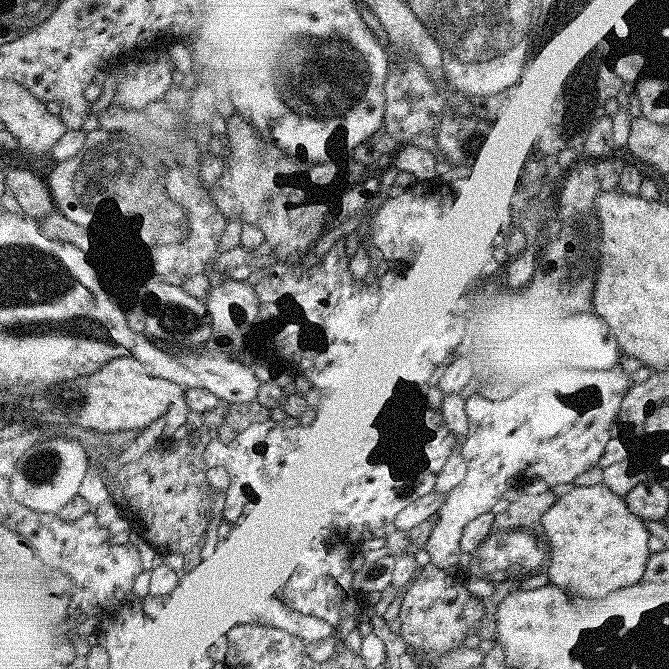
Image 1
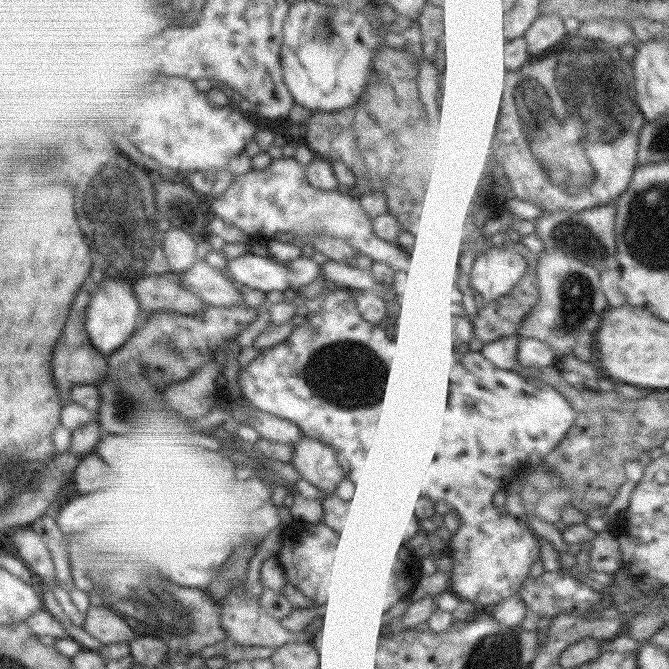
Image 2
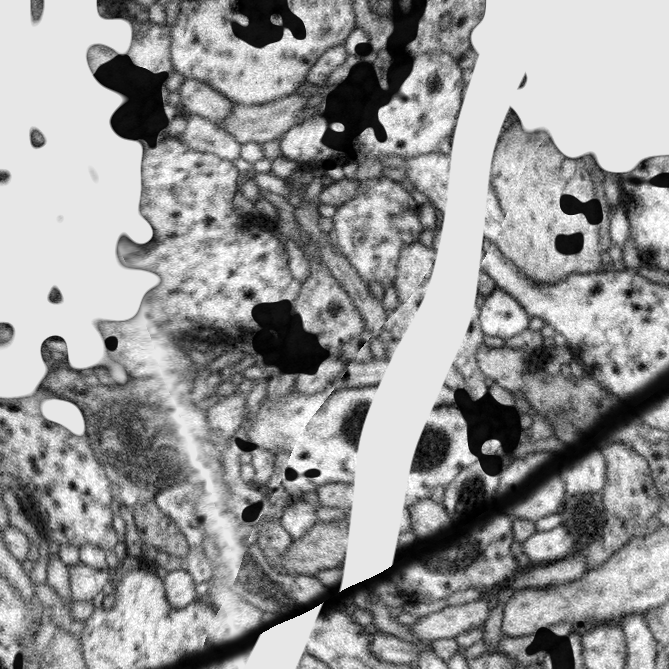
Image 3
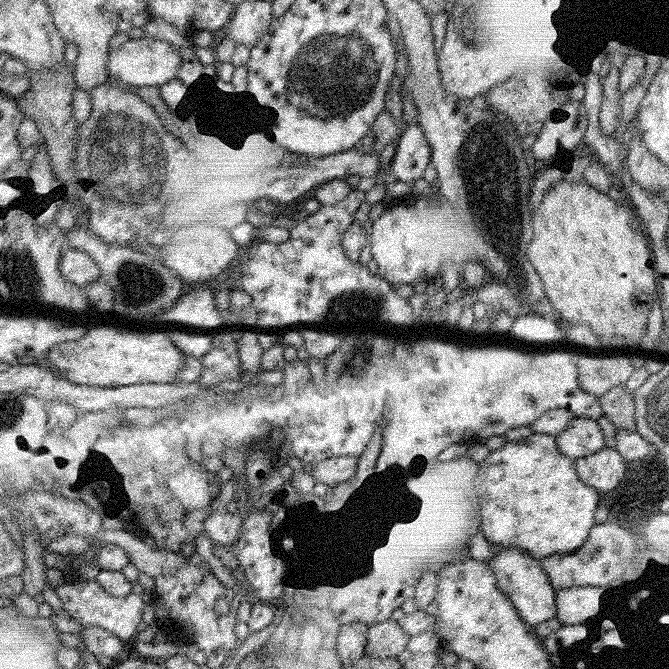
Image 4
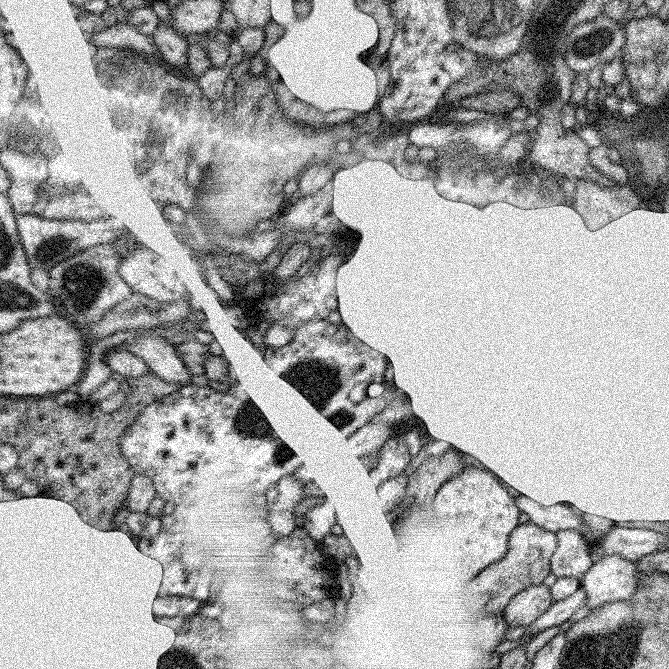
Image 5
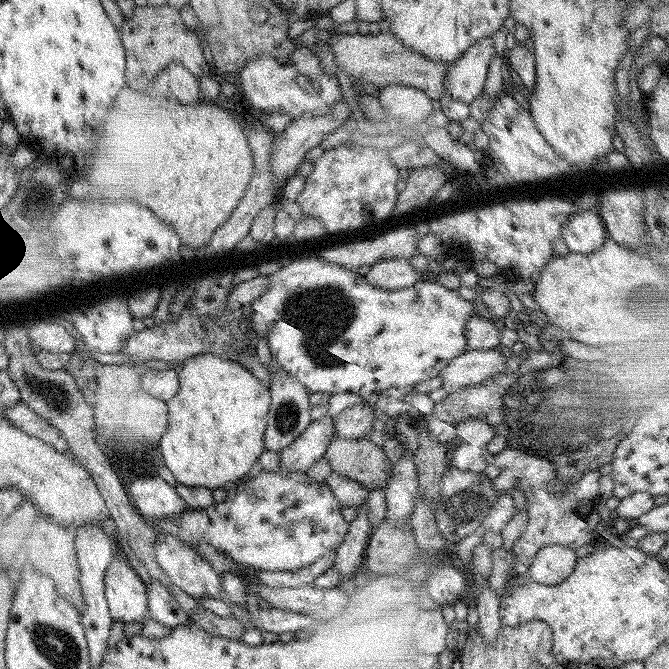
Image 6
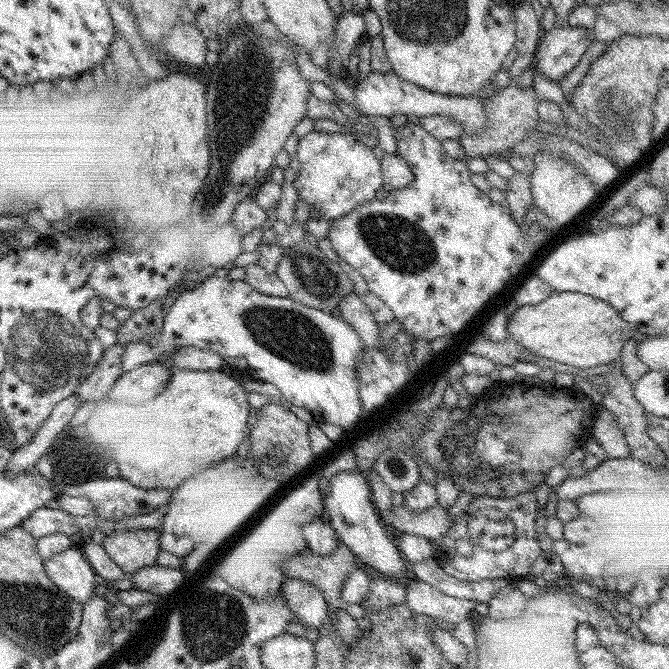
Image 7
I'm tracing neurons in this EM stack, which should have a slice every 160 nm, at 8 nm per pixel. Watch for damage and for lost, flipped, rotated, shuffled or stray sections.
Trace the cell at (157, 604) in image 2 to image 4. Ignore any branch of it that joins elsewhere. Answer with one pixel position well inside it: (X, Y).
(607, 551)

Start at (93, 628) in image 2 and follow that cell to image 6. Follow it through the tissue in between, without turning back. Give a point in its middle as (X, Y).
(184, 566)

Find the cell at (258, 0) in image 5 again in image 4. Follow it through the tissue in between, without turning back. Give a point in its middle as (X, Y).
(250, 19)

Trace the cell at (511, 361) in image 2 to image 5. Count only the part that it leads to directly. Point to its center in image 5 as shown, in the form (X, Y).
(159, 355)

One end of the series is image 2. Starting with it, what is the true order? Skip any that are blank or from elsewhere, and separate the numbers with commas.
2, 5, 1, 4, 7, 6, 3

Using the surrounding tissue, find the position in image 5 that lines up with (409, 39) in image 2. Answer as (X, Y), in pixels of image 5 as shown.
(251, 59)

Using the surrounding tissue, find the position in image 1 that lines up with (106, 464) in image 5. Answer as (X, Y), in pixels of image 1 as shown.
(186, 479)

